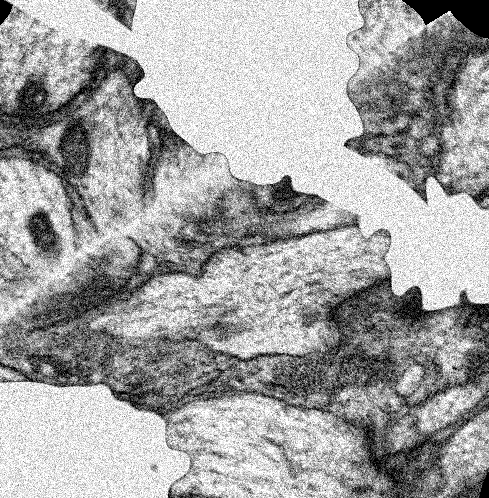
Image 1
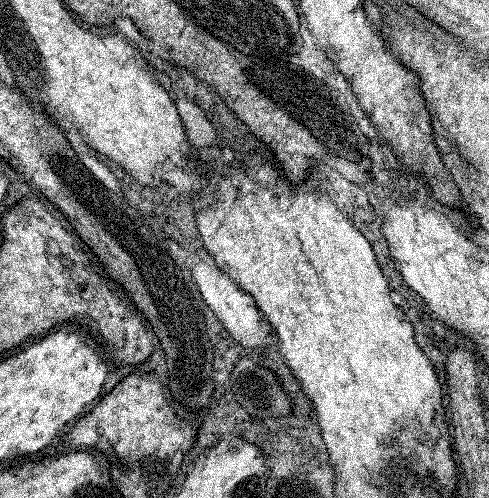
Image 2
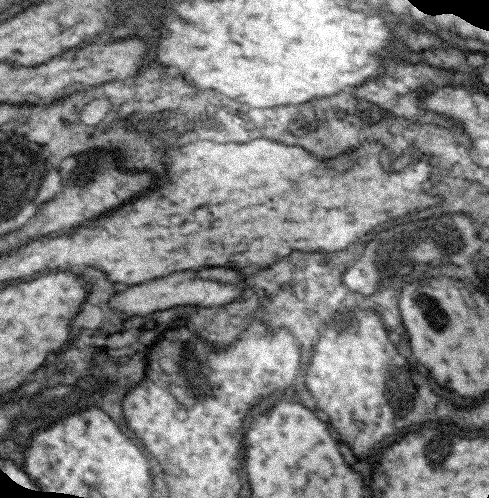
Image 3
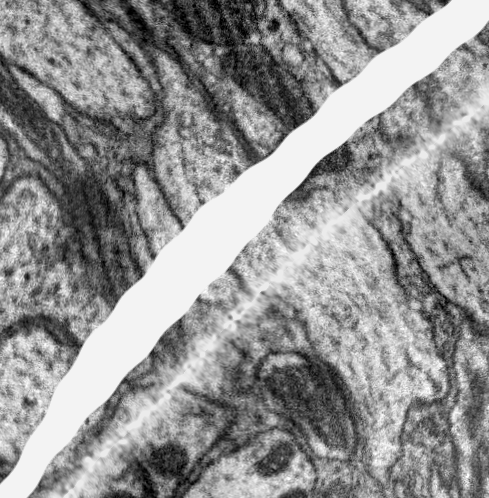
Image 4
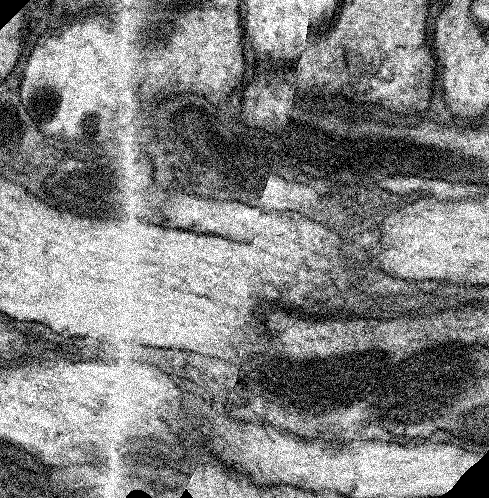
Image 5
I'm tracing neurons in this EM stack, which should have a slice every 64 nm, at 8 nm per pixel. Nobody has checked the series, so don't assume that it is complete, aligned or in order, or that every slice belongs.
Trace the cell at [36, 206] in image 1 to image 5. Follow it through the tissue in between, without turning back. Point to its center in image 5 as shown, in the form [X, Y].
[69, 85]

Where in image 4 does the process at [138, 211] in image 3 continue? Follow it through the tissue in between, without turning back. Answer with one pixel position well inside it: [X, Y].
[257, 249]

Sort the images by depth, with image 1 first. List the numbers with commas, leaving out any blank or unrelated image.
1, 3, 4, 5, 2

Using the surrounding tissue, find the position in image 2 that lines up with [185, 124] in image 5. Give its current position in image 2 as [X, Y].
[193, 381]

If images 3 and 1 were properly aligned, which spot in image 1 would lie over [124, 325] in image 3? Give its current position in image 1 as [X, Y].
[378, 144]

